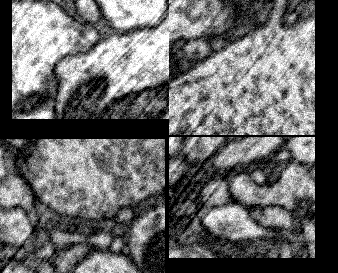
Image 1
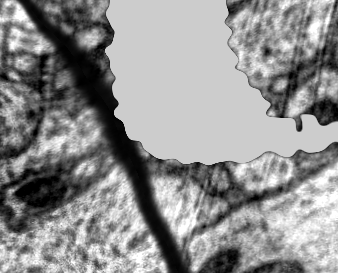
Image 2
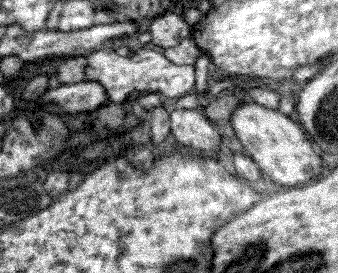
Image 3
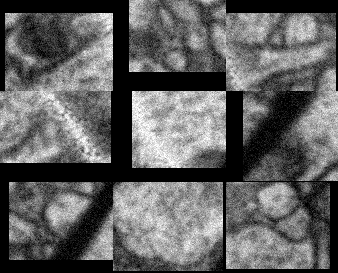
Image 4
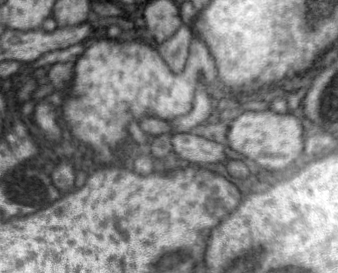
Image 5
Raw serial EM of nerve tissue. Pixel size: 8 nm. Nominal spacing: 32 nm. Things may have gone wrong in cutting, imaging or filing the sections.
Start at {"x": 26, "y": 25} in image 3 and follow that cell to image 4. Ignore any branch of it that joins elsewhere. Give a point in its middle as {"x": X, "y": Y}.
{"x": 251, "y": 19}

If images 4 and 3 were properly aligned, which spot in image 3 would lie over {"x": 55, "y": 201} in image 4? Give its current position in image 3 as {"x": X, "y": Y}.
{"x": 240, "y": 109}

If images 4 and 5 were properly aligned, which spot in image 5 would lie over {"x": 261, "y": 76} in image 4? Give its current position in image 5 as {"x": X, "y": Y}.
{"x": 32, "y": 55}

